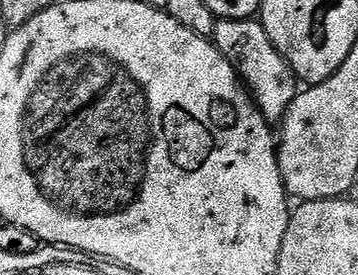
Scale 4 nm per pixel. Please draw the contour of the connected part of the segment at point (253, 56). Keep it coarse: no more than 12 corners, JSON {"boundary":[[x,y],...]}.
{"boundary":[[217,20],[211,40],[256,108],[283,122],[298,78],[259,20]]}

